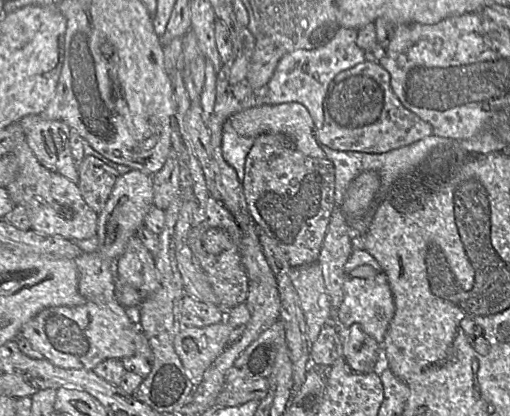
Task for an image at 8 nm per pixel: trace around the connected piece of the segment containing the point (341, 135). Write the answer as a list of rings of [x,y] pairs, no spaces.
[[[373,61],[336,75],[324,96],[322,114],[323,120],[314,121],[316,137],[338,151],[385,153],[433,136],[432,126],[401,104],[392,91],[389,73]]]

